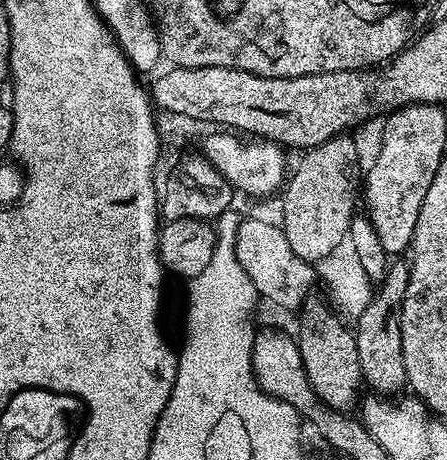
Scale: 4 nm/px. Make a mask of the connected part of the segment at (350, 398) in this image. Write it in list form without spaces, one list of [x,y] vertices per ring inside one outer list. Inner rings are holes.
[[[318,296],[304,299],[299,316],[302,320],[295,339],[310,386],[323,405],[340,412],[350,411],[349,408],[358,403],[364,383],[355,332],[350,327],[348,329],[342,317]]]

